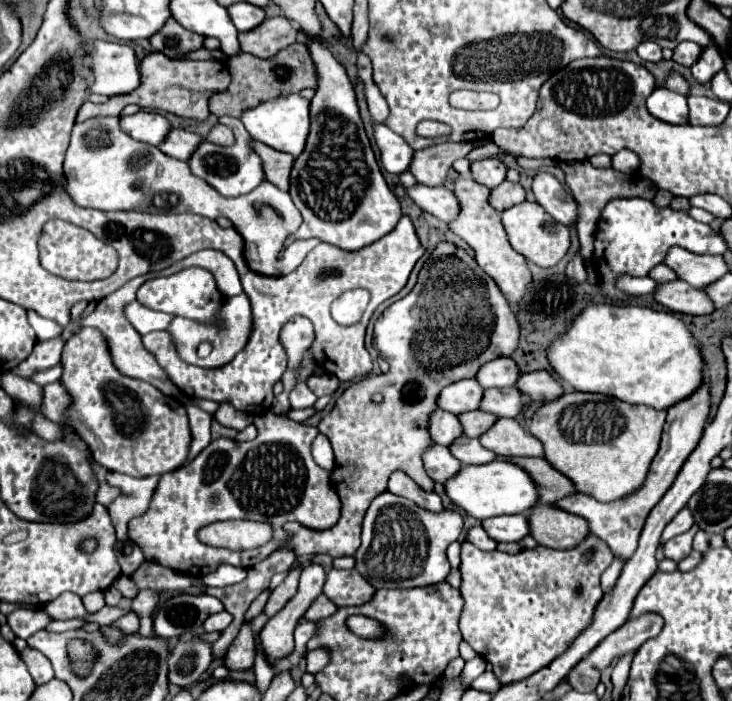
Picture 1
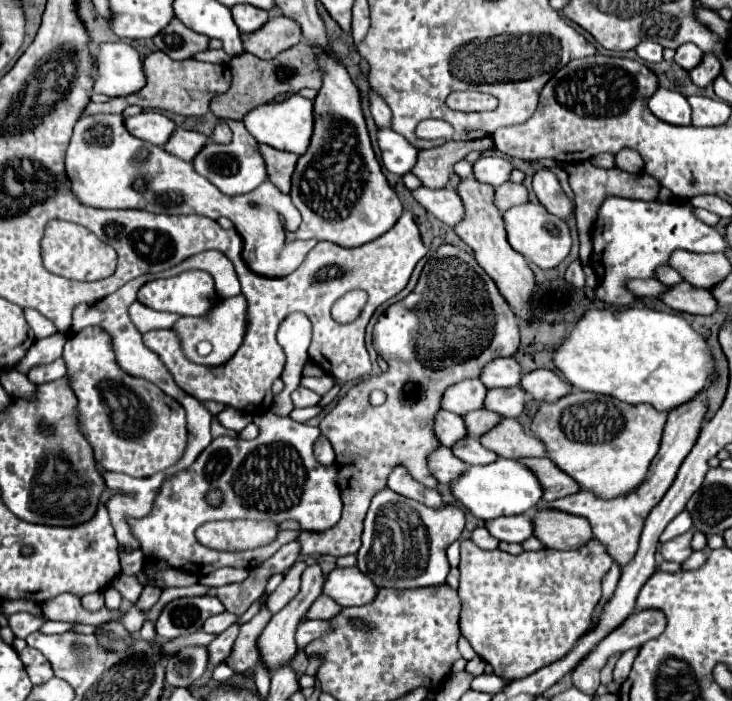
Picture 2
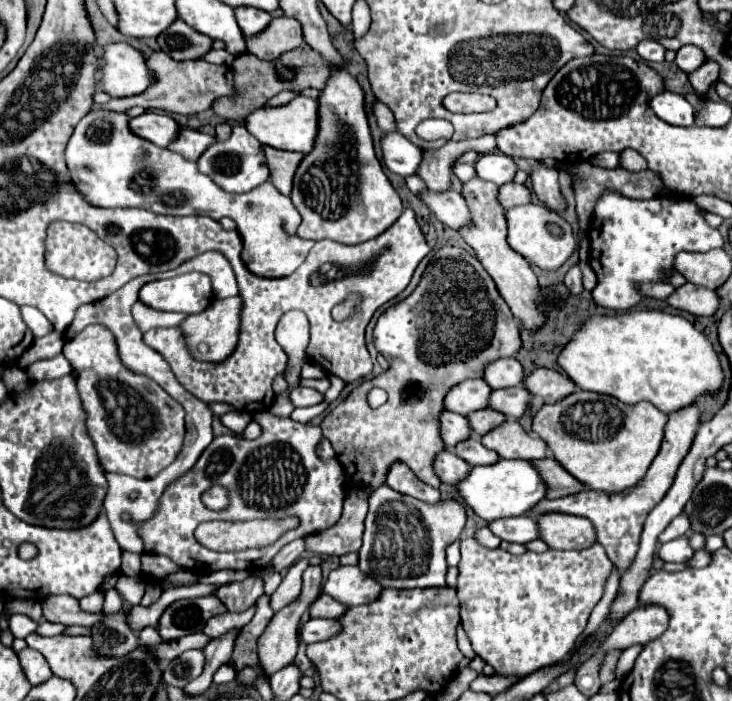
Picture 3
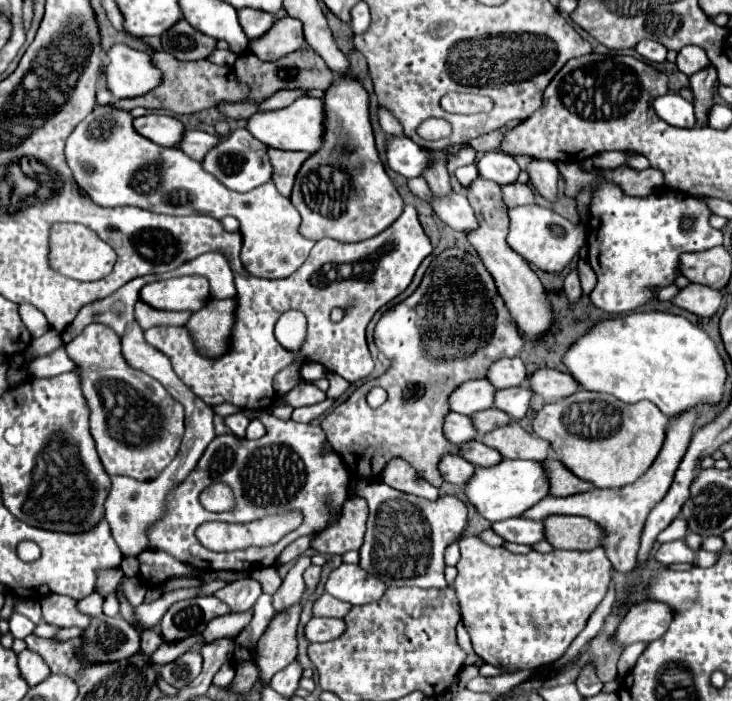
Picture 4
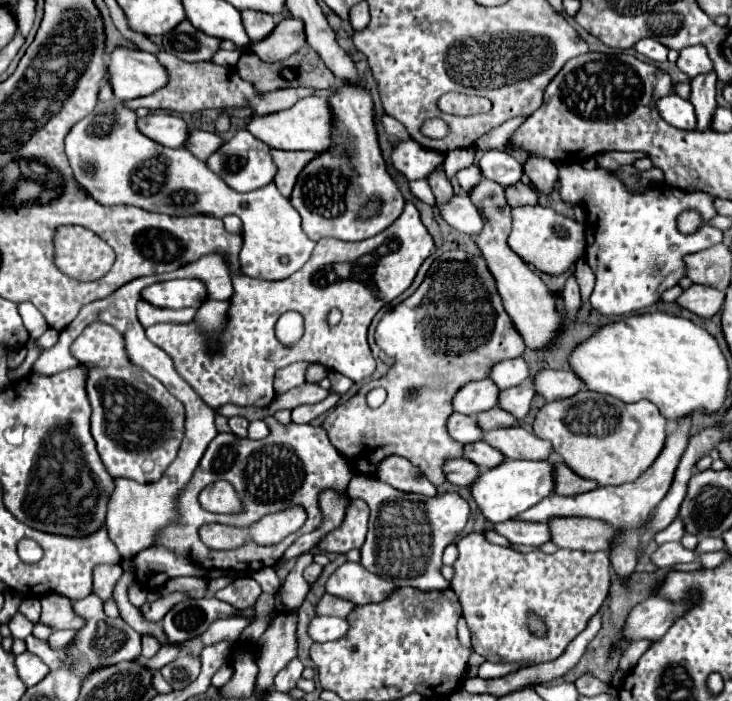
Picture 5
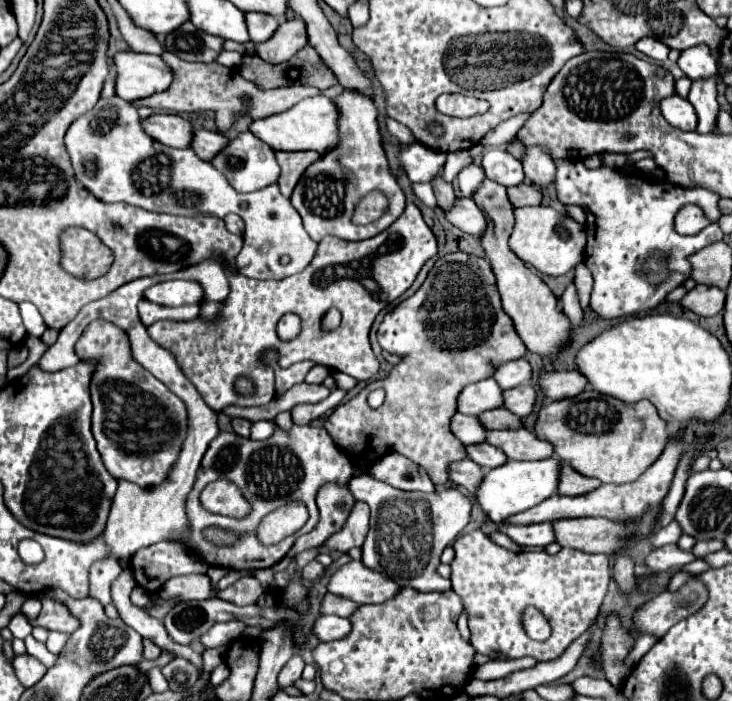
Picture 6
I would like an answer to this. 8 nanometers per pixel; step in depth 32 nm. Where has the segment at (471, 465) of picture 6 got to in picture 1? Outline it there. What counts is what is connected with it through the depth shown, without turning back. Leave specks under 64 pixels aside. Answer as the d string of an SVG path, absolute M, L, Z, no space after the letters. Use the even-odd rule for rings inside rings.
M432 444L424 452L424 468L426 468L426 474L434 482L444 484L448 478L452 478L462 468L462 464L450 454L450 450L446 446Z

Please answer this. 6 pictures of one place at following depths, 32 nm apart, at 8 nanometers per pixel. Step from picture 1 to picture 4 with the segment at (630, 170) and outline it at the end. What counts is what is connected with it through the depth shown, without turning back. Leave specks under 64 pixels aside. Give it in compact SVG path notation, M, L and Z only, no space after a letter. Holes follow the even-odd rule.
M627 151L627 163L626 165L635 170L645 170L650 167L648 159L638 153L633 151Z

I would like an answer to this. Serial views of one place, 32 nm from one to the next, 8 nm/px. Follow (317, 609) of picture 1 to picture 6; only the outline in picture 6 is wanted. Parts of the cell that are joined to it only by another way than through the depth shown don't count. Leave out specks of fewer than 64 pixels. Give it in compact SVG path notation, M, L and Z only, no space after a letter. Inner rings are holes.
M328 592L324 596L322 604L320 604L320 614L336 614L336 616L342 616L344 618L344 616L350 616L356 608L358 608L356 602Z

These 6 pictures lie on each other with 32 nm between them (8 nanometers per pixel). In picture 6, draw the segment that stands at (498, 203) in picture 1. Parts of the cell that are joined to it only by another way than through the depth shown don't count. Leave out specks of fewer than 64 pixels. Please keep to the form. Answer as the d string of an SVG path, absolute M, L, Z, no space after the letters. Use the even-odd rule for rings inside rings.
M516 184L516 186L508 188L508 200L512 202L514 208L536 206L536 204L540 204L542 194L534 184Z

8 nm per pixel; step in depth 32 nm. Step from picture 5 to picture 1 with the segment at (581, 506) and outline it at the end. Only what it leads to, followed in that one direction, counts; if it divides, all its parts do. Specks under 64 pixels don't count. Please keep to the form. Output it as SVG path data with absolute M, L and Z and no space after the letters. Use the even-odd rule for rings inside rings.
M704 374L704 386L700 386L700 390L696 390L696 394L690 394L688 398L684 398L684 402L668 408L668 418L666 418L660 450L658 450L656 458L652 460L650 472L646 476L646 482L640 486L640 490L632 492L630 496L612 500L612 502L596 502L594 498L590 498L586 494L572 494L568 498L558 500L556 506L560 506L562 510L566 510L570 514L582 516L588 522L590 532L596 534L598 538L602 538L610 546L614 556L628 560L638 546L638 536L642 532L642 526L644 526L650 510L658 504L658 500L672 486L682 464L692 454L694 446L700 442L700 438L704 434L704 426L708 424L708 414L710 414L710 378L708 378L708 374Z

